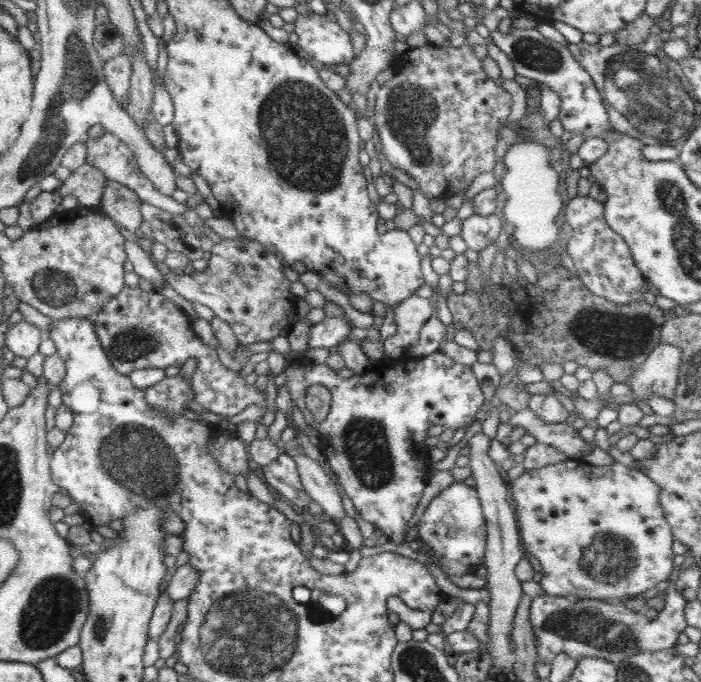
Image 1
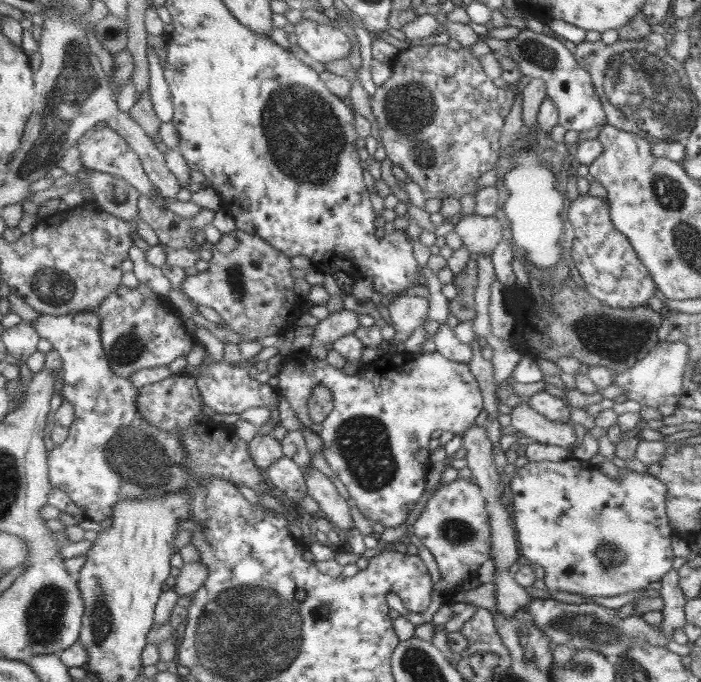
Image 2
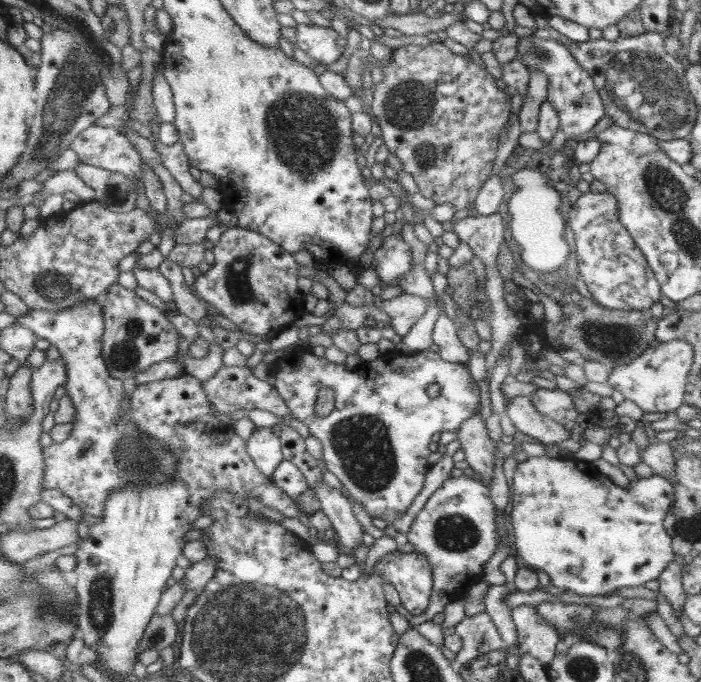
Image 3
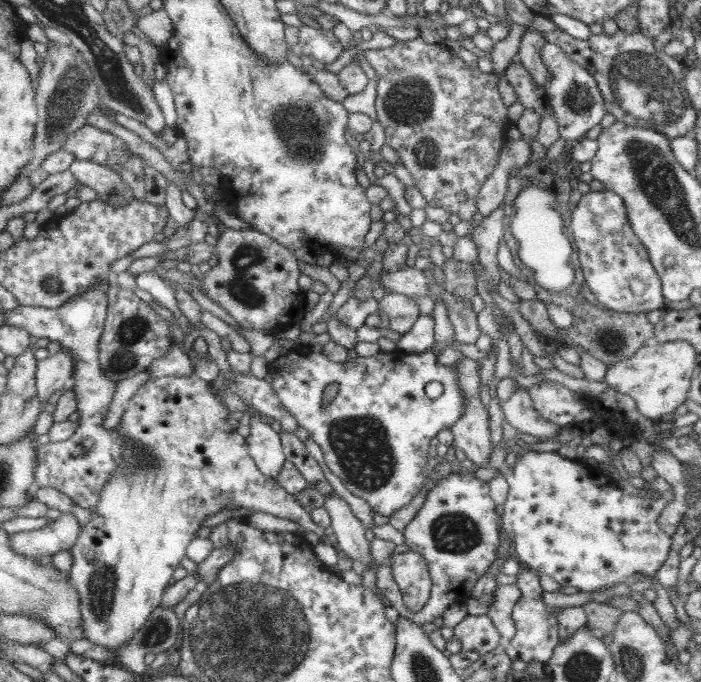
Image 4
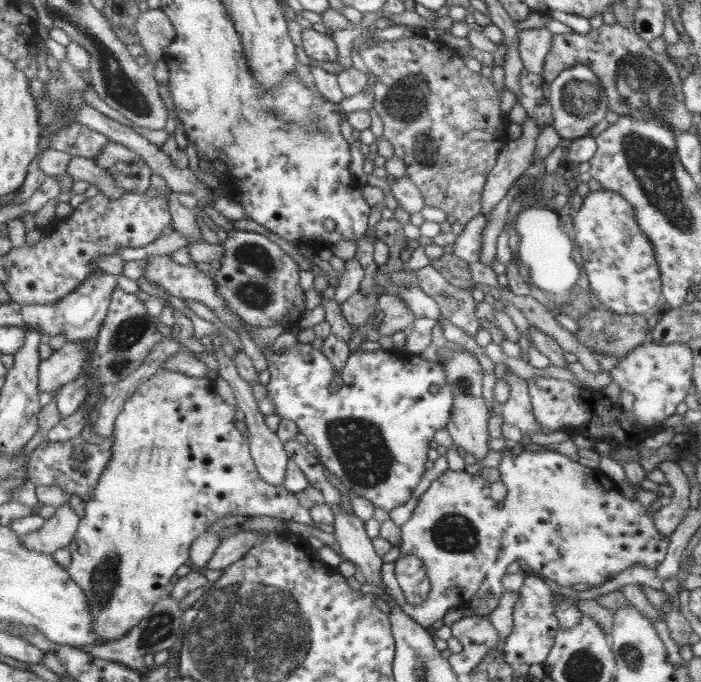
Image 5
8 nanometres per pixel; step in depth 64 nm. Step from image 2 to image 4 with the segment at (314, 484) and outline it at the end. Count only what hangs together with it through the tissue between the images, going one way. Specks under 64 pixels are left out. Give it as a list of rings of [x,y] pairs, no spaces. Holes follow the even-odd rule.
[[[336,493],[325,496],[324,509],[328,511],[336,537],[336,548],[341,556],[360,560],[364,566],[372,560],[370,541],[364,537],[366,527],[356,518],[349,505]]]

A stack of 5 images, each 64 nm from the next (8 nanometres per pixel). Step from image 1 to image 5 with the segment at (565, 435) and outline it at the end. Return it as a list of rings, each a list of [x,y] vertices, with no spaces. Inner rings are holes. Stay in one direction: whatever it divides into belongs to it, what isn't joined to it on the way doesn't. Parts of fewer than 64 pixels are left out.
[[[508,366],[506,368],[506,375],[502,379],[510,384],[510,394],[508,400],[500,406],[504,421],[517,426],[523,433],[540,434],[541,424],[535,419],[532,412],[527,381],[510,371]]]

